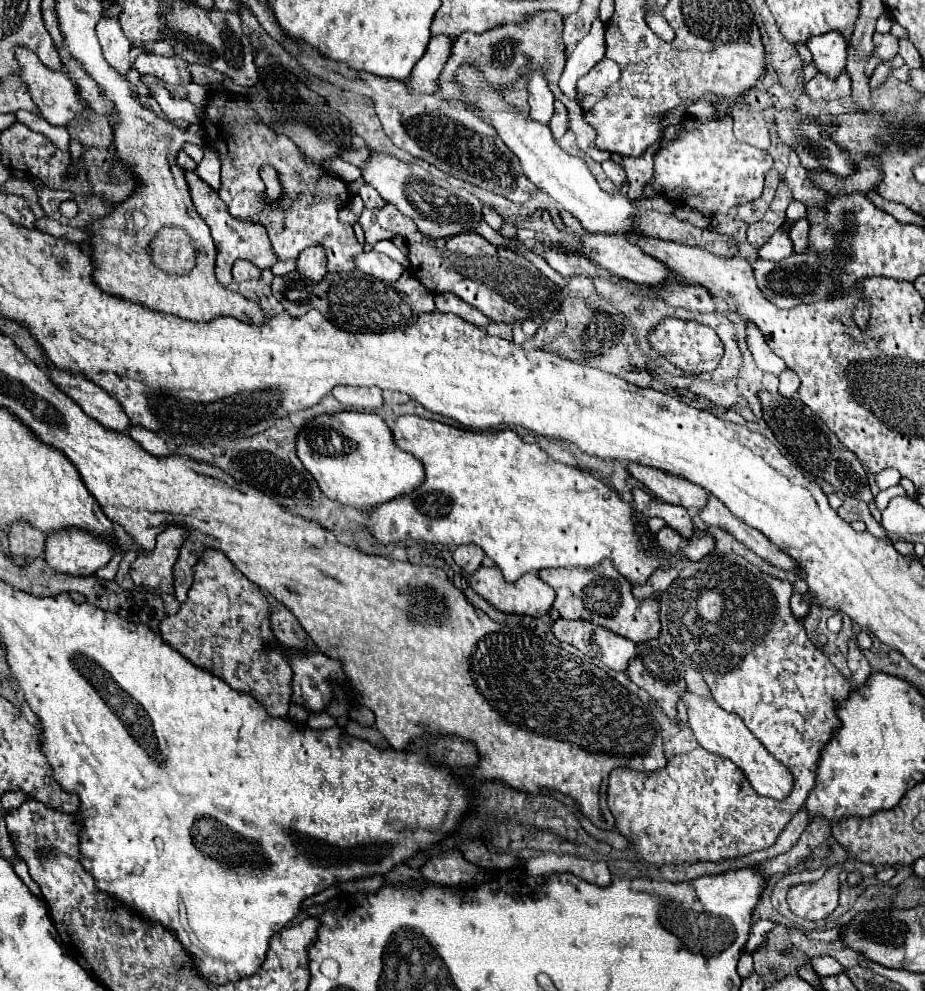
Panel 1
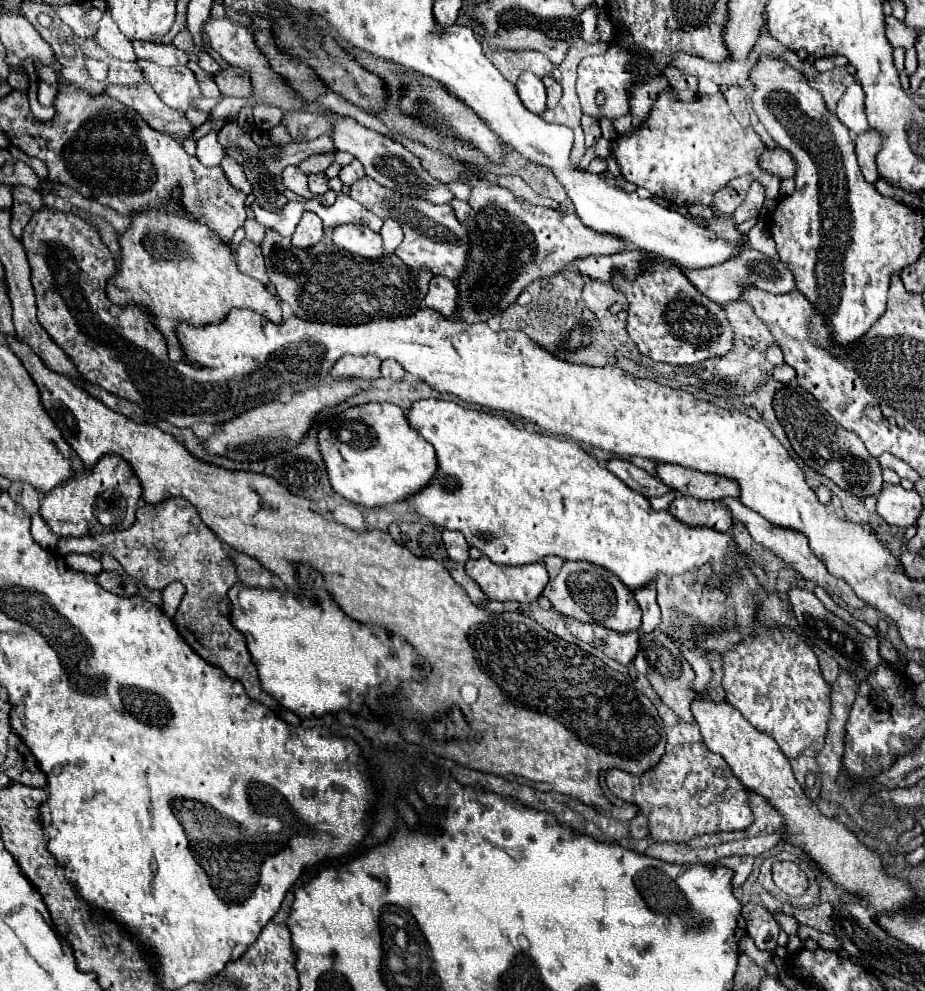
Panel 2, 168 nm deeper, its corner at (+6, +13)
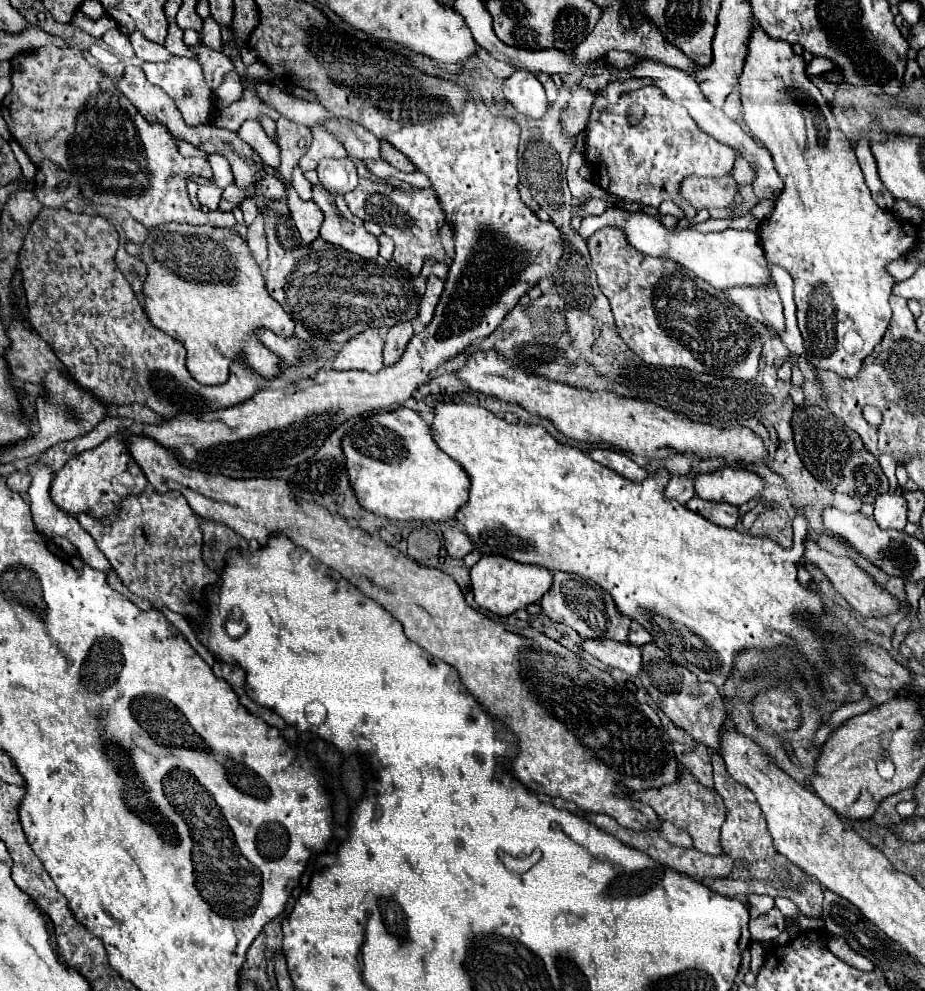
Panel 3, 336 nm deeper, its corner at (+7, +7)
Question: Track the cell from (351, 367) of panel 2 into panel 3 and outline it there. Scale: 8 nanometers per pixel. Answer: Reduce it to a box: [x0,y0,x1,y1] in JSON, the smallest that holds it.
[332,329,384,373]

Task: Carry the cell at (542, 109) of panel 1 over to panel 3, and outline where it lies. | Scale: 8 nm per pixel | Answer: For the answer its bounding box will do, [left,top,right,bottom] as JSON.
[502,69,548,119]

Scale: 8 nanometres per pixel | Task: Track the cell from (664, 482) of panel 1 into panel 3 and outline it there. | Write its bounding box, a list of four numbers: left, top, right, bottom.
[692,467,764,507]

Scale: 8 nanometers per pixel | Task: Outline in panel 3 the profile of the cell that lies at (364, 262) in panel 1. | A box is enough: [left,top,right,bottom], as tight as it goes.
[312,185,378,259]

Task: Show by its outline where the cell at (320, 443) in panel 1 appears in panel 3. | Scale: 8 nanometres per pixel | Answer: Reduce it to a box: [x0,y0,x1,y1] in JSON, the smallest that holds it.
[342,407,468,521]

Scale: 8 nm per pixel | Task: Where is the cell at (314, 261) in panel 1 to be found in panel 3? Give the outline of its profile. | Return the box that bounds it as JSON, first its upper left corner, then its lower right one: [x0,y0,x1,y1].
[288,189,324,243]

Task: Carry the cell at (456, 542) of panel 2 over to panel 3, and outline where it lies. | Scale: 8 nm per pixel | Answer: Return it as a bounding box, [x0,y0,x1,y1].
[444,525,472,559]

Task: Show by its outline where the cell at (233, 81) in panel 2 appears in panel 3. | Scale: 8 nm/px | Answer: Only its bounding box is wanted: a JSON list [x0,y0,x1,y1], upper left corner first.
[194,45,236,91]

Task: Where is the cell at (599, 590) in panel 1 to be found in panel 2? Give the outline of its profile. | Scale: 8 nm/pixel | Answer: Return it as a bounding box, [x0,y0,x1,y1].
[543,557,641,633]

